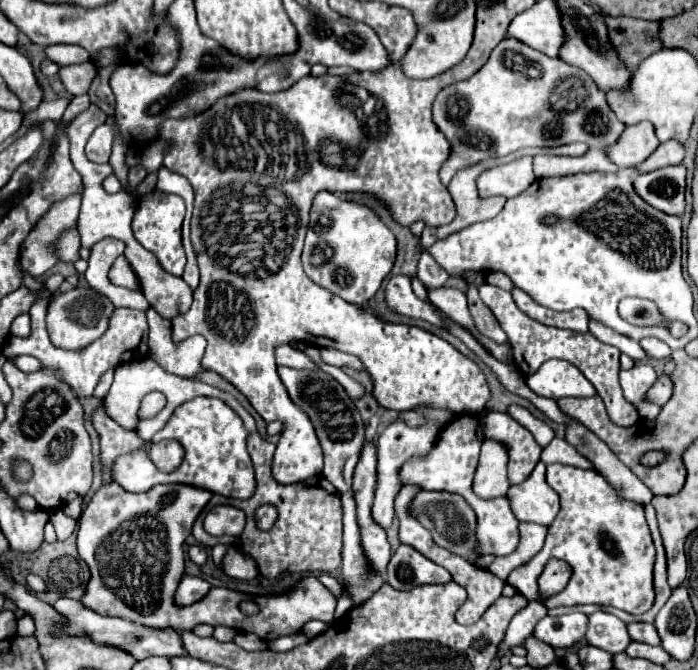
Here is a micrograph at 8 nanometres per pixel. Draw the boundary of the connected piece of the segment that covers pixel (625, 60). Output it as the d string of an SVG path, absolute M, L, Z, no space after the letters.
M603 14L603 18L607 24L609 42L617 50L621 64L629 70L635 70L645 56L663 48L661 42L657 42L659 22L609 14Z

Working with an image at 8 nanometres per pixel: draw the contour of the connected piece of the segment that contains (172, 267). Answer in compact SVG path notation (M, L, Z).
M151 190L137 200L137 208L135 208L133 224L131 224L137 242L143 248L147 248L149 252L153 252L155 258L159 260L161 268L165 268L165 272L169 272L173 276L181 276L183 268L185 268L185 250L181 244L183 218L185 218L185 204L179 196L167 194L161 190Z

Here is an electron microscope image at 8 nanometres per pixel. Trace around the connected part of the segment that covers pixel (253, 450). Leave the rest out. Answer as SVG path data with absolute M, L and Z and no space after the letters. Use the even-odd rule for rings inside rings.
M257 431L251 432L247 438L247 452L251 456L257 480L257 492L247 500L231 500L227 496L213 496L209 504L201 510L193 524L193 536L203 546L215 546L215 544L229 544L237 542L245 554L249 554L257 566L259 574L267 578L275 578L281 572L335 572L341 566L341 548L343 548L343 506L341 496L333 486L327 482L327 488L323 488L321 480L319 484L313 482L301 482L301 484L289 484L283 486L277 480L271 478L271 456L273 456L275 444L264 439ZM215 504L233 504L235 508L241 508L247 514L247 526L239 538L233 536L205 536L203 532L203 518ZM263 504L273 504L277 508L277 520L271 530L259 530L255 524L255 510Z

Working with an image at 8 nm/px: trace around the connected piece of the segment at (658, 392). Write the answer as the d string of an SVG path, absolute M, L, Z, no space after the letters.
M667 360L665 372L657 378L657 382L655 382L655 384L651 386L651 390L647 390L647 394L645 394L645 398L647 398L649 402L653 402L653 404L657 404L657 406L663 406L663 404L671 398L671 394L673 394L673 384L671 384L669 374L673 372L673 368L675 368L673 360Z

